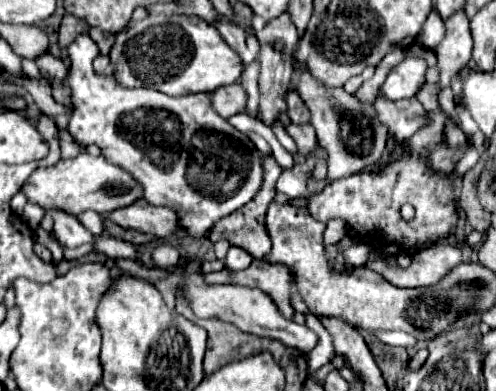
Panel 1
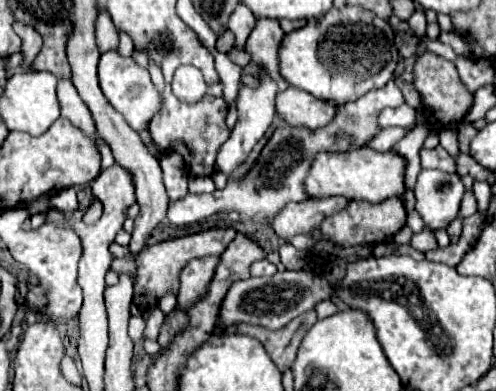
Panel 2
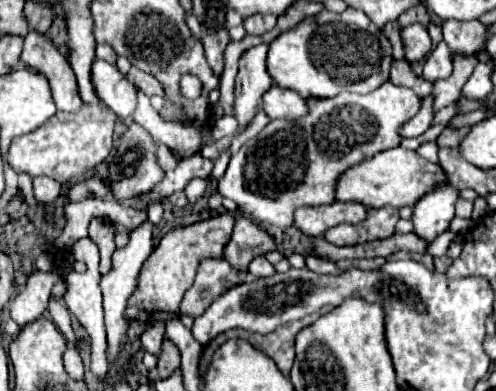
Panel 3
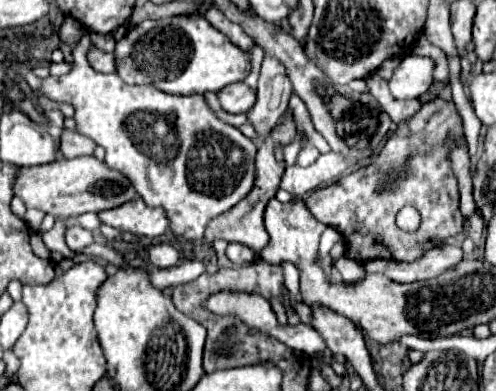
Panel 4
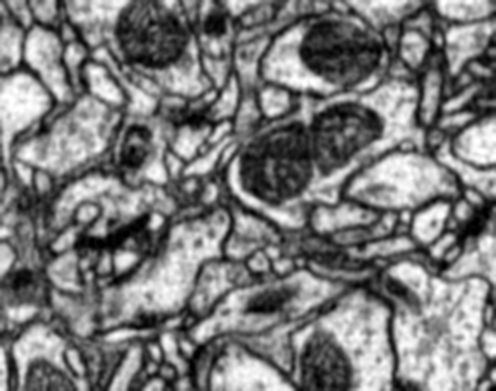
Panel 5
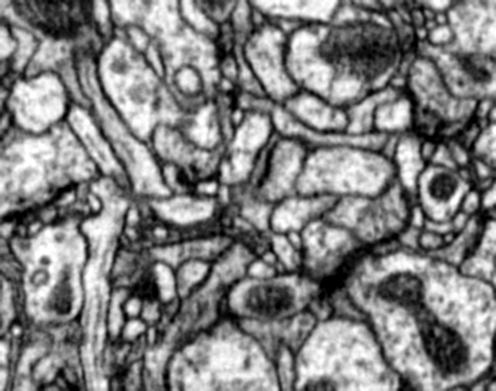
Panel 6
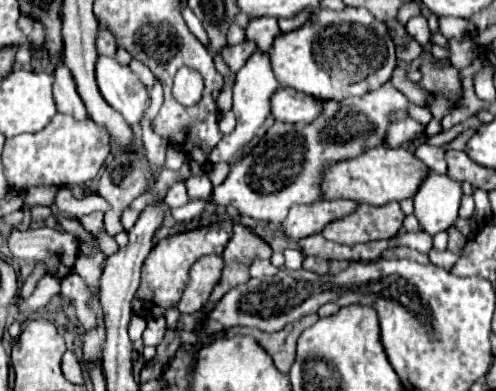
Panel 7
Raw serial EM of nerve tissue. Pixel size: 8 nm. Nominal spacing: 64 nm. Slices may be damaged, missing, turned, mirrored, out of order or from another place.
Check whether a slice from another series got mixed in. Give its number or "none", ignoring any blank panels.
none

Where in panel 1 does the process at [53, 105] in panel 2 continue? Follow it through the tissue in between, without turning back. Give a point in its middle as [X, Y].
[488, 96]

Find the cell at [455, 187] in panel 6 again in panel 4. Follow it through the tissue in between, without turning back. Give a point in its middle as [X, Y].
[76, 238]

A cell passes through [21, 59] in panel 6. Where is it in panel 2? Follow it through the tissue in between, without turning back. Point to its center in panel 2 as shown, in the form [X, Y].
[32, 41]

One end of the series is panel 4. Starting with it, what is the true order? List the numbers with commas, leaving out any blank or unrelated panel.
4, 1, 5, 3, 7, 2, 6

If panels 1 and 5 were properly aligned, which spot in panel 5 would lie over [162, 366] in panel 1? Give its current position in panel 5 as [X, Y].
[333, 366]

